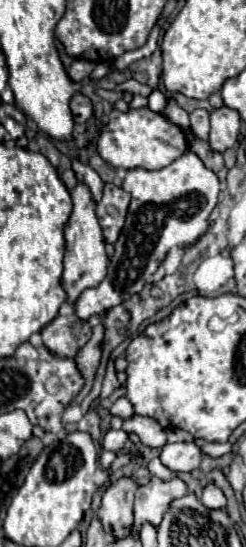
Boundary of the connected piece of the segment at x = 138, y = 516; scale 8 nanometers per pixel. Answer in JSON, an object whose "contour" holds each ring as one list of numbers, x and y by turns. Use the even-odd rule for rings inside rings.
{"contour":[[151,476,148,484,138,487,136,499,134,499,134,529,140,531,142,523,160,525,162,513,166,511,166,505,174,501,174,497,182,497,186,493,186,483,180,477,174,477,170,481,162,481]]}

